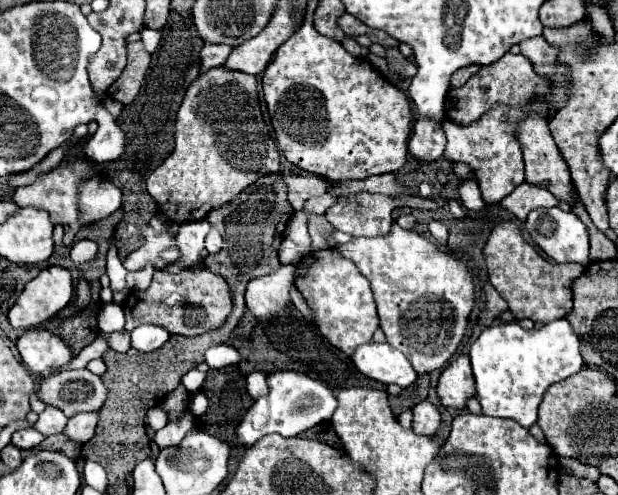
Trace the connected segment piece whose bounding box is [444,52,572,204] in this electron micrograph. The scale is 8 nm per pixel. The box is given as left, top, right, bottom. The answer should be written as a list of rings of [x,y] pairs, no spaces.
[[[506,52],[498,62],[490,66],[482,66],[478,74],[474,74],[464,86],[448,90],[446,96],[446,118],[454,124],[472,124],[478,120],[478,116],[486,114],[494,106],[510,106],[510,108],[522,108],[524,116],[516,126],[516,140],[522,146],[524,164],[526,164],[526,182],[538,188],[550,190],[558,200],[572,202],[572,182],[568,166],[556,148],[552,134],[548,130],[548,102],[546,96],[552,90],[552,82],[546,76],[540,76],[534,72],[532,62],[522,54],[510,54]]]

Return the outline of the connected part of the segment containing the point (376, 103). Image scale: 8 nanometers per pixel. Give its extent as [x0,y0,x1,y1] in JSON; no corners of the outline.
[262,12,412,180]

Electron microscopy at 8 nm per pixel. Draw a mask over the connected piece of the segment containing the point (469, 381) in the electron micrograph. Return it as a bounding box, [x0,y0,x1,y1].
[438,354,476,408]

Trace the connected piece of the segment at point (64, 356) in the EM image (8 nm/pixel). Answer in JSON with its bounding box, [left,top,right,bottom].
[16,330,72,376]

